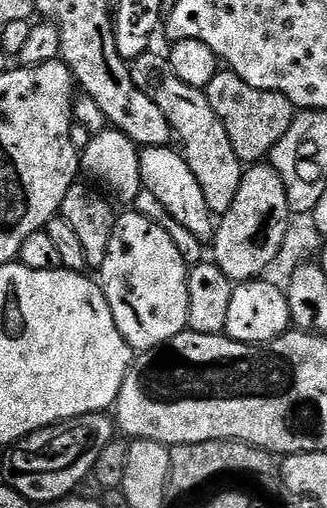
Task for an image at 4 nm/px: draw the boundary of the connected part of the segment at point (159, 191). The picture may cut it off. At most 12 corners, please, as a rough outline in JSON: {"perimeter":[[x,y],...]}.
{"perimeter":[[139,150],[139,180],[187,229],[210,239],[212,203],[179,150]]}

